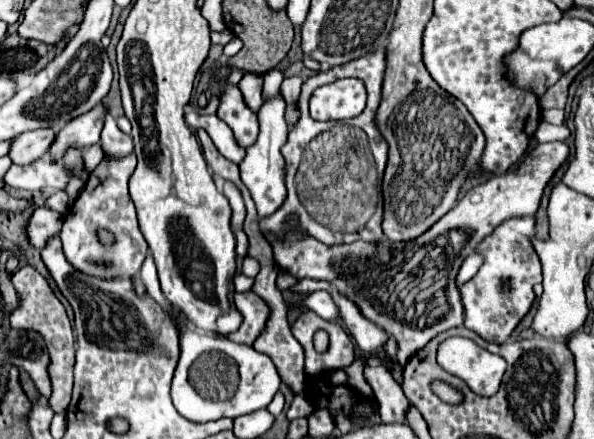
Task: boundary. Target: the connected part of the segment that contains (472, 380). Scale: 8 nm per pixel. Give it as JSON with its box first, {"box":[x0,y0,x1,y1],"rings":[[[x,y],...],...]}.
{"box":[438,338,506,396],"rings":[[[448,338],[438,346],[438,364],[462,378],[478,396],[494,396],[506,372],[506,360],[468,338]]]}

